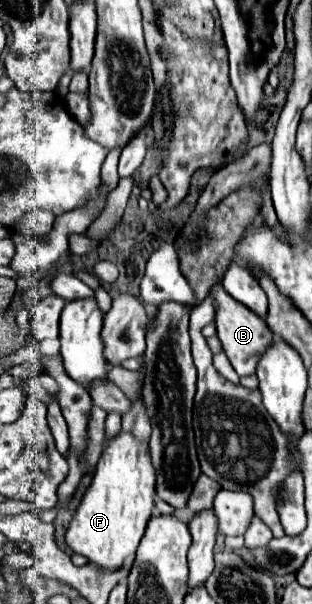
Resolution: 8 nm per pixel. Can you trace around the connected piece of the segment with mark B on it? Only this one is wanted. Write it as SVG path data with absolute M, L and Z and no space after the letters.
M216 283L210 293L212 293L212 299L216 303L216 319L214 321L216 321L218 339L222 343L224 353L228 355L228 359L238 375L252 375L260 353L266 347L270 347L270 343L272 343L272 331L256 313L252 313L246 305L240 305L236 299L232 299L224 291L224 287L220 287L220 283Z

